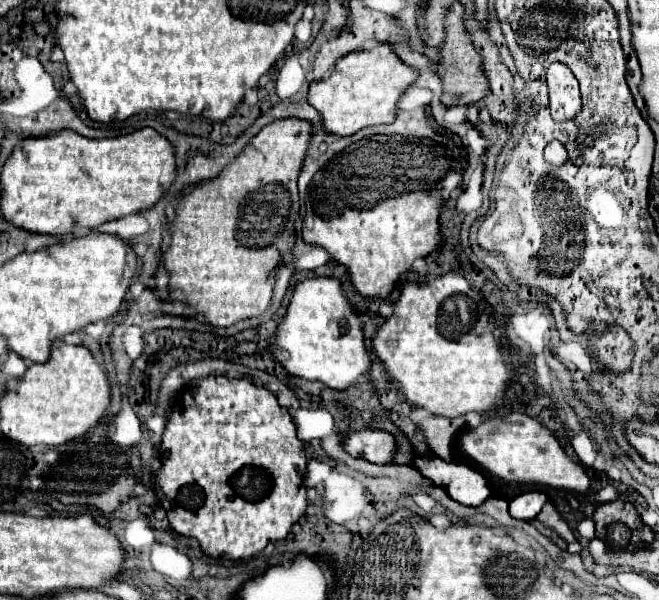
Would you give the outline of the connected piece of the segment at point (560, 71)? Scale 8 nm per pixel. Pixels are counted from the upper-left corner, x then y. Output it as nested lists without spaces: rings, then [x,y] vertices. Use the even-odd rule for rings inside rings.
[[[550,64],[546,70],[546,80],[550,88],[550,112],[556,122],[570,120],[582,108],[578,80],[572,70],[564,64]]]

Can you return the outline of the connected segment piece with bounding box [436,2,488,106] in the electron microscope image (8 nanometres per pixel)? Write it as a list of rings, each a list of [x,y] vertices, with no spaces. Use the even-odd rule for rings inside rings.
[[[460,2],[450,4],[450,16],[446,18],[446,40],[440,46],[440,60],[436,62],[436,74],[442,80],[444,96],[452,98],[452,106],[468,106],[480,102],[488,92],[488,80],[480,66],[480,54],[470,44],[470,36],[464,30],[464,8]]]

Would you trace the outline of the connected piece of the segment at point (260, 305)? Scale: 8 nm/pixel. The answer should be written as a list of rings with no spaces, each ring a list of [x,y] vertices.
[[[284,118],[266,124],[240,154],[212,180],[200,182],[182,198],[170,224],[172,242],[162,260],[170,276],[168,292],[172,302],[194,308],[210,326],[230,326],[238,320],[260,316],[272,298],[274,270],[282,262],[280,242],[294,242],[294,222],[298,218],[296,180],[310,140],[310,124],[298,118]]]

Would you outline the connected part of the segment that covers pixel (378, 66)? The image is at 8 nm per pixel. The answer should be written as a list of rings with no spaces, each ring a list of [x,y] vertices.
[[[380,44],[372,50],[352,52],[340,58],[328,78],[314,80],[308,90],[308,102],[322,116],[322,128],[328,134],[350,136],[362,128],[392,124],[396,118],[396,102],[406,88],[418,78],[418,72],[406,66],[390,48]]]

